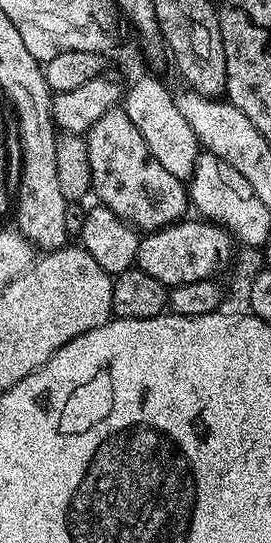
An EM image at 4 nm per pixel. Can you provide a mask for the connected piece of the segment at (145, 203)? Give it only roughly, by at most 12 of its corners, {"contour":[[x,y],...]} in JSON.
{"contour":[[119,107],[86,133],[92,192],[137,230],[190,208]]}

